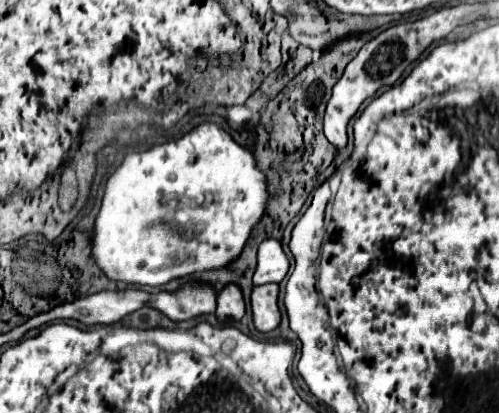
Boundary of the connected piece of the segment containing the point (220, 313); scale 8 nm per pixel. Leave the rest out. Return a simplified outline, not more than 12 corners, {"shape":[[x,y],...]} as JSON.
{"shape":[[226,285],[218,295],[216,319],[240,321],[246,313],[240,287]]}

